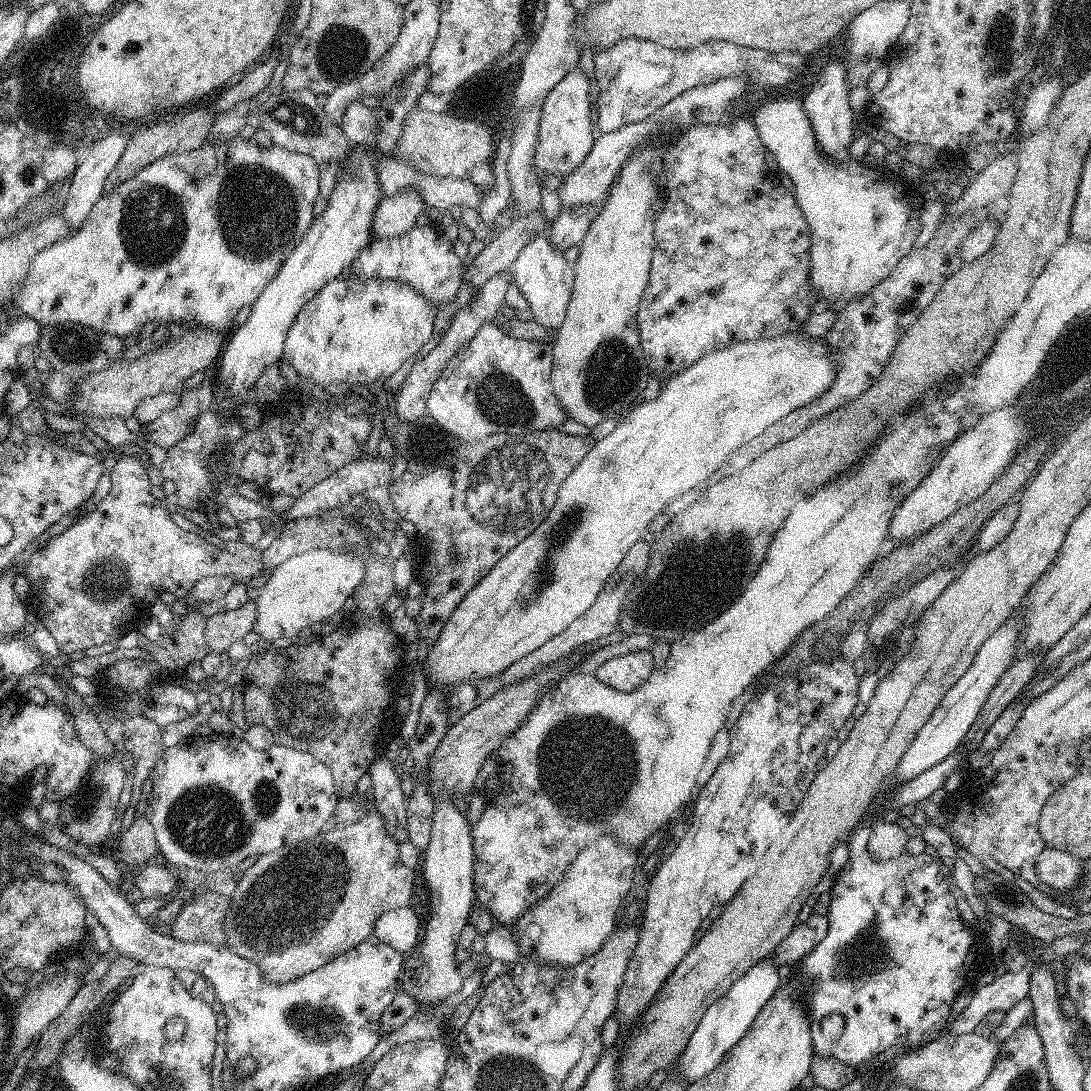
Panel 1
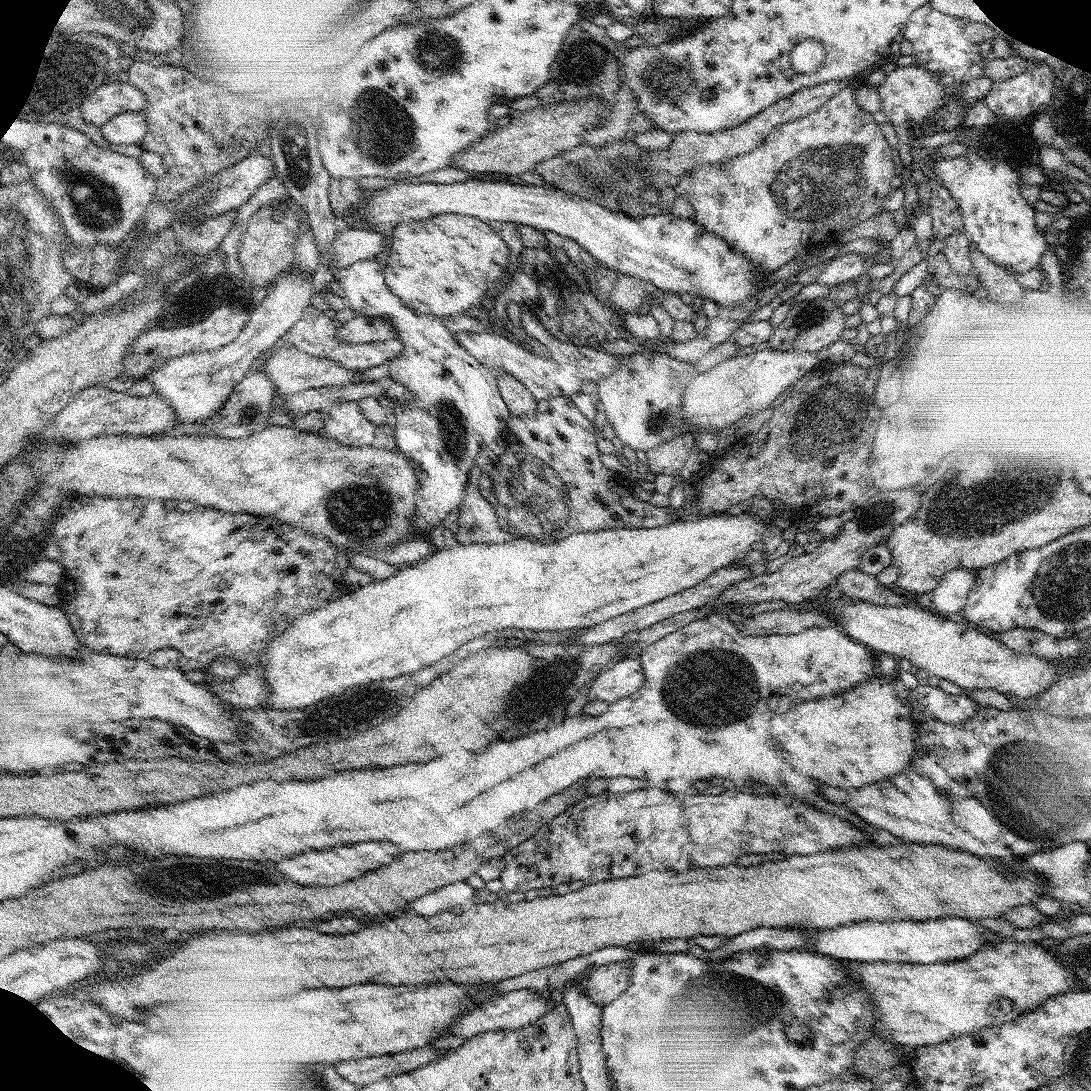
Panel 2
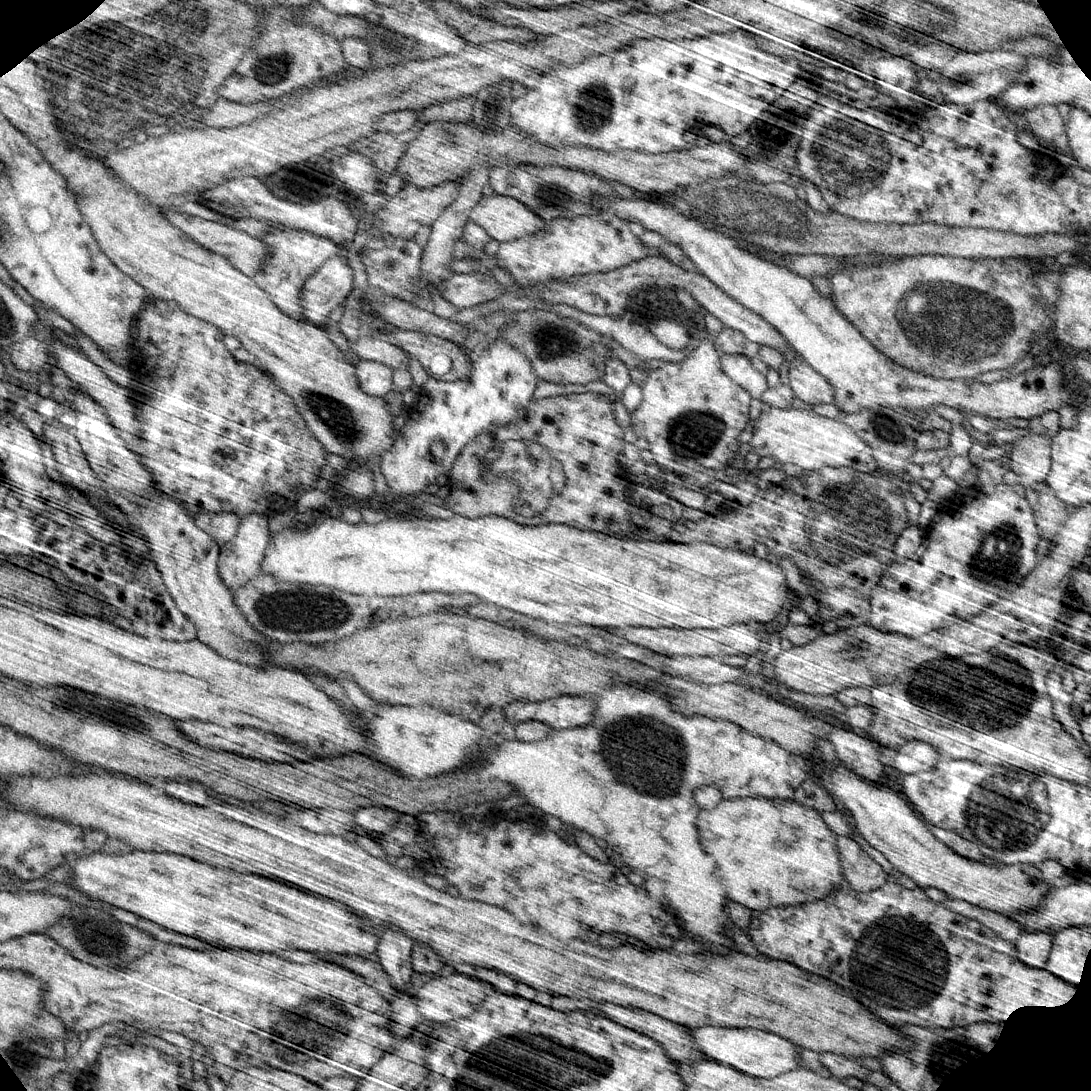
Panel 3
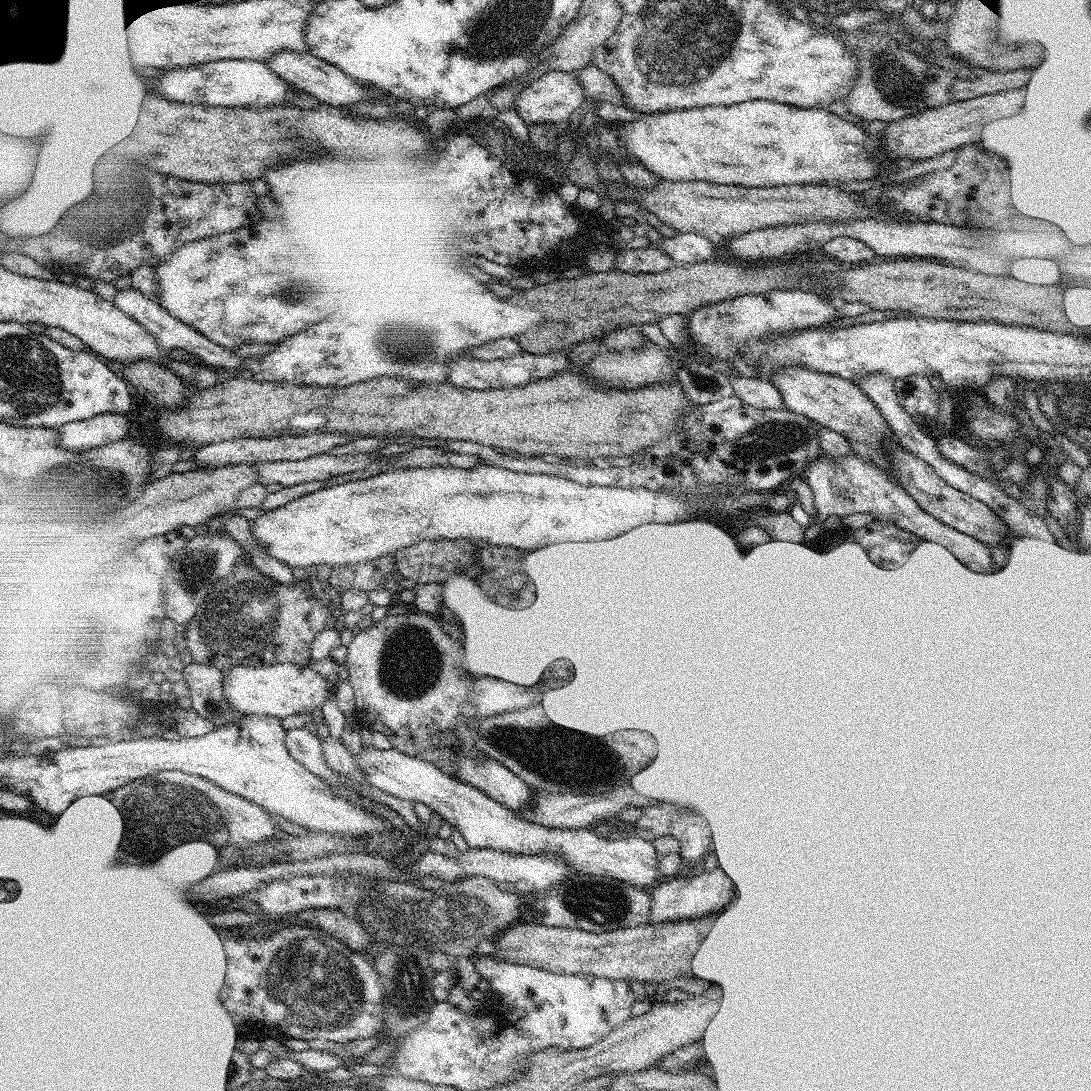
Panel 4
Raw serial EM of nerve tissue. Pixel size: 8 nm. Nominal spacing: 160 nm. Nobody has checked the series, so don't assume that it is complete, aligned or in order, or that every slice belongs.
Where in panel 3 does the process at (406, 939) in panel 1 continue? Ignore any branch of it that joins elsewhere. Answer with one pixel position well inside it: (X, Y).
(913, 757)

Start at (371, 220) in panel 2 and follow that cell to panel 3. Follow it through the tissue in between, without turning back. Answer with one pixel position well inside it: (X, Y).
(862, 379)

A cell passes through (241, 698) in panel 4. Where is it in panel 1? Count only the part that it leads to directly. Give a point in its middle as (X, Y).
(307, 590)

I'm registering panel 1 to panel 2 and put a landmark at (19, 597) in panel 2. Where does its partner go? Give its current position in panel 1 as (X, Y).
(807, 148)

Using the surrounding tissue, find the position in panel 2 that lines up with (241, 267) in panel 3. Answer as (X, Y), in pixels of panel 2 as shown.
(171, 425)

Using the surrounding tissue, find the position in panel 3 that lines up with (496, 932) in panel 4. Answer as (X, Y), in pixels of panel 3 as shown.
(666, 191)

